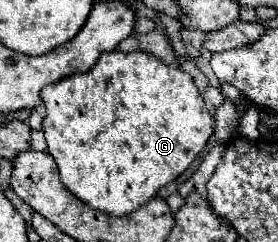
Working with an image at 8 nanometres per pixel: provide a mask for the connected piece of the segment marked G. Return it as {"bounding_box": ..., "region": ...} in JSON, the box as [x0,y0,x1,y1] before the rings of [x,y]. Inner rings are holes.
{"bounding_box":[41,52,213,216],"region":[[[103,52],[89,72],[61,78],[41,90],[47,116],[43,132],[47,152],[55,158],[61,182],[87,206],[111,216],[137,210],[161,186],[183,174],[213,134],[213,116],[193,78],[177,66],[167,66],[145,52]]]}

